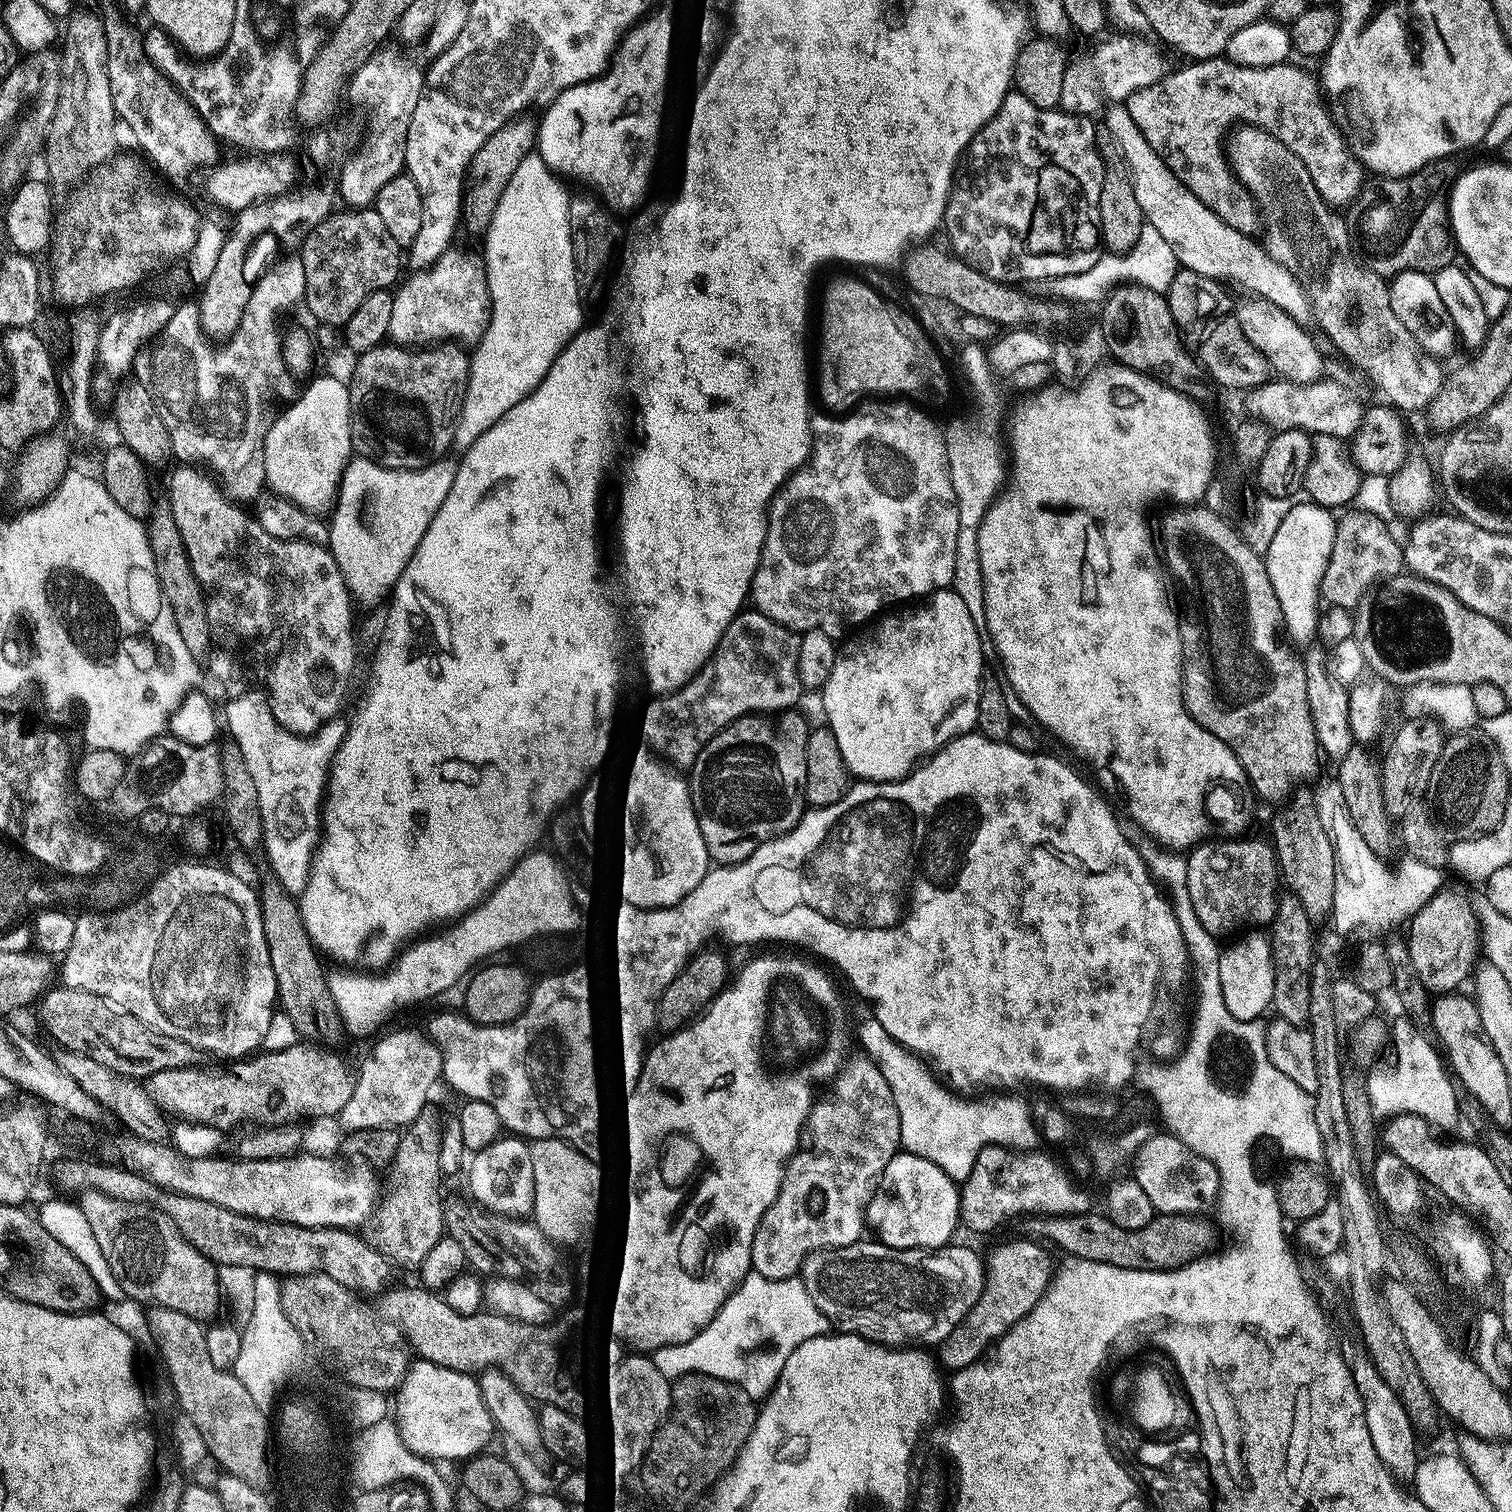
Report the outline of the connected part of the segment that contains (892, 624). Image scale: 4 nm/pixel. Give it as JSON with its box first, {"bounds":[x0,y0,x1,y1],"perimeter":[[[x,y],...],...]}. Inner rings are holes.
{"bounds":[822,590,986,782],"perimeter":[[[941,590],[933,592],[931,596],[927,597],[923,602],[917,603],[915,606],[904,606],[899,610],[892,610],[887,614],[881,615],[871,626],[857,631],[855,633],[855,635],[857,634],[856,637],[853,635],[851,638],[843,641],[833,672],[830,674],[829,680],[822,687],[822,694],[824,694],[824,712],[828,715],[826,724],[837,740],[840,757],[843,760],[843,767],[847,771],[852,771],[856,775],[856,778],[864,782],[899,780],[900,777],[907,776],[913,768],[917,767],[918,761],[921,758],[936,752],[944,747],[945,744],[949,744],[954,738],[967,736],[969,732],[976,728],[980,682],[986,672],[986,669],[984,669],[984,648],[980,645],[980,632],[976,628],[979,628],[978,622],[970,614],[967,606],[959,602],[954,602],[954,596],[951,591]]]}

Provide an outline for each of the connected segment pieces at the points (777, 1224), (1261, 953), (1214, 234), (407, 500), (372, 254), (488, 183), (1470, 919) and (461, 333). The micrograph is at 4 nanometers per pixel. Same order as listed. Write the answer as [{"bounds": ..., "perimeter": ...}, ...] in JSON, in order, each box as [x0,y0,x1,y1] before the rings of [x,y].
[{"bounds":[758,1070,902,1280],"perimeter":[[[878,1070],[865,1074],[864,1088],[840,1088],[833,1100],[821,1104],[819,1101],[814,1118],[822,1124],[828,1122],[833,1130],[832,1140],[826,1141],[824,1148],[818,1149],[805,1164],[791,1169],[780,1198],[770,1209],[768,1261],[758,1270],[771,1280],[799,1277],[800,1267],[815,1252],[860,1243],[866,1232],[868,1204],[886,1166],[890,1166],[890,1158],[902,1148],[898,1106],[886,1078]]]},{"bounds":[1218,930,1276,1021],"perimeter":[[[1252,930],[1244,938],[1228,945],[1221,951],[1219,958],[1218,974],[1222,983],[1222,992],[1225,999],[1226,1008],[1234,1018],[1239,1021],[1252,1021],[1263,1017],[1263,1013],[1271,1007],[1273,998],[1274,982],[1276,981],[1275,964],[1272,956],[1271,939],[1260,930]]]},{"bounds":[1126,142,1314,325],"perimeter":[[[1144,142],[1139,148],[1129,143],[1126,148],[1134,182],[1134,198],[1138,198],[1138,206],[1142,206],[1146,224],[1158,230],[1170,244],[1179,267],[1194,270],[1233,289],[1241,288],[1249,292],[1249,297],[1278,306],[1278,310],[1288,314],[1294,322],[1311,325],[1311,320],[1312,323],[1314,320],[1312,303],[1294,274],[1290,274],[1282,262],[1274,262],[1263,243],[1234,230],[1232,226],[1226,226],[1214,210],[1207,208],[1177,176],[1172,175],[1161,153],[1154,152],[1148,144],[1151,143]]]},{"bounds":[328,456,457,606],"perimeter":[[[356,456],[344,468],[330,514],[332,518],[328,520],[328,549],[342,570],[346,586],[359,603],[361,600],[367,606],[379,605],[383,601],[380,599],[383,596],[385,599],[396,587],[402,570],[406,570],[406,562],[413,556],[422,535],[453,485],[457,461],[449,458],[443,456],[421,468],[390,468]]]},{"bounds":[298,207,402,326],"perimeter":[[[374,207],[357,208],[355,210],[339,210],[327,216],[316,228],[310,230],[304,243],[298,249],[298,257],[305,267],[302,277],[306,290],[302,294],[303,307],[308,307],[308,312],[316,320],[324,324],[339,324],[344,326],[365,302],[368,295],[374,291],[391,289],[396,279],[399,281],[400,260],[402,264],[402,247],[394,241],[393,235],[386,230],[381,215],[376,213]]]},{"bounds":[459,118,537,238],"perimeter":[[[516,118],[504,124],[497,132],[492,134],[474,154],[474,158],[468,164],[464,193],[460,195],[460,222],[459,227],[464,228],[470,235],[476,238],[483,237],[488,231],[490,222],[494,218],[494,210],[498,210],[498,198],[502,198],[502,190],[506,190],[506,182],[518,170],[518,162],[526,158],[537,147],[537,127],[526,122],[520,122]]]},{"bounds":[1407,886,1482,993],"perimeter":[[[1444,886],[1433,891],[1426,906],[1416,911],[1407,928],[1410,960],[1429,993],[1455,993],[1461,987],[1459,984],[1467,978],[1468,971],[1475,966],[1476,955],[1479,957],[1482,952],[1477,909],[1472,909],[1471,902],[1462,893]]]},{"bounds":[388,254,490,346],"perimeter":[[[445,254],[431,268],[416,274],[416,277],[403,281],[404,286],[395,291],[393,314],[390,319],[388,336],[401,346],[420,346],[425,342],[450,342],[454,339],[475,342],[488,329],[490,323],[490,301],[488,285],[481,265],[467,260],[464,256]]]}]

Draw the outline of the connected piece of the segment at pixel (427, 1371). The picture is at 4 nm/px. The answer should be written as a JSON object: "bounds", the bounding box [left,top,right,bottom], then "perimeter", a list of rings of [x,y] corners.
{"bounds":[394,1358,494,1462],"perimeter":[[[419,1358],[409,1363],[408,1373],[395,1393],[394,1416],[398,1421],[402,1442],[409,1450],[414,1455],[424,1456],[435,1462],[441,1462],[441,1460],[464,1462],[469,1457],[483,1453],[489,1447],[487,1444],[492,1440],[492,1432],[494,1434],[494,1423],[483,1402],[477,1379],[469,1373],[455,1372],[446,1366],[438,1366],[434,1362]]]}

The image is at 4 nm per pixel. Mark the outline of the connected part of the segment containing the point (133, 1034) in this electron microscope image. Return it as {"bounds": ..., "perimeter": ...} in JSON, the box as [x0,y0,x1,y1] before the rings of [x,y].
{"bounds":[38,986,194,1078],"perimeter":[[[53,986],[40,997],[38,1007],[40,1007],[40,1024],[48,1031],[49,1038],[56,1040],[52,1042],[74,1054],[86,1054],[86,1058],[94,1058],[94,1062],[102,1062],[102,1066],[110,1066],[110,1070],[123,1076],[147,1078],[158,1074],[163,1068],[186,1068],[193,1063],[194,1049],[186,1046],[186,1042],[161,1036],[160,1033],[147,1028],[138,1018],[121,1014],[98,994]]]}

